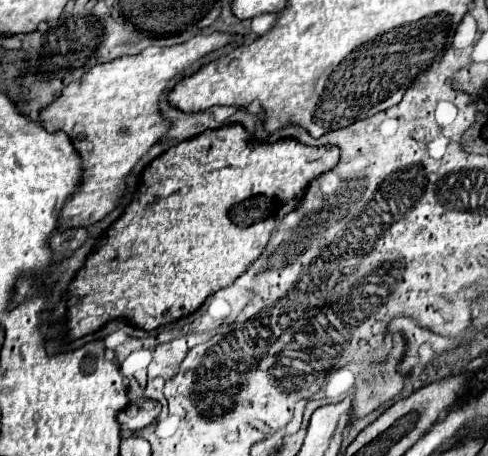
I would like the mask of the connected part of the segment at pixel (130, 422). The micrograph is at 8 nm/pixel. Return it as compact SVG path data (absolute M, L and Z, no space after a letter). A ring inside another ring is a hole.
M135 399L119 413L119 423L131 431L141 431L151 425L161 413L161 405L153 399Z

